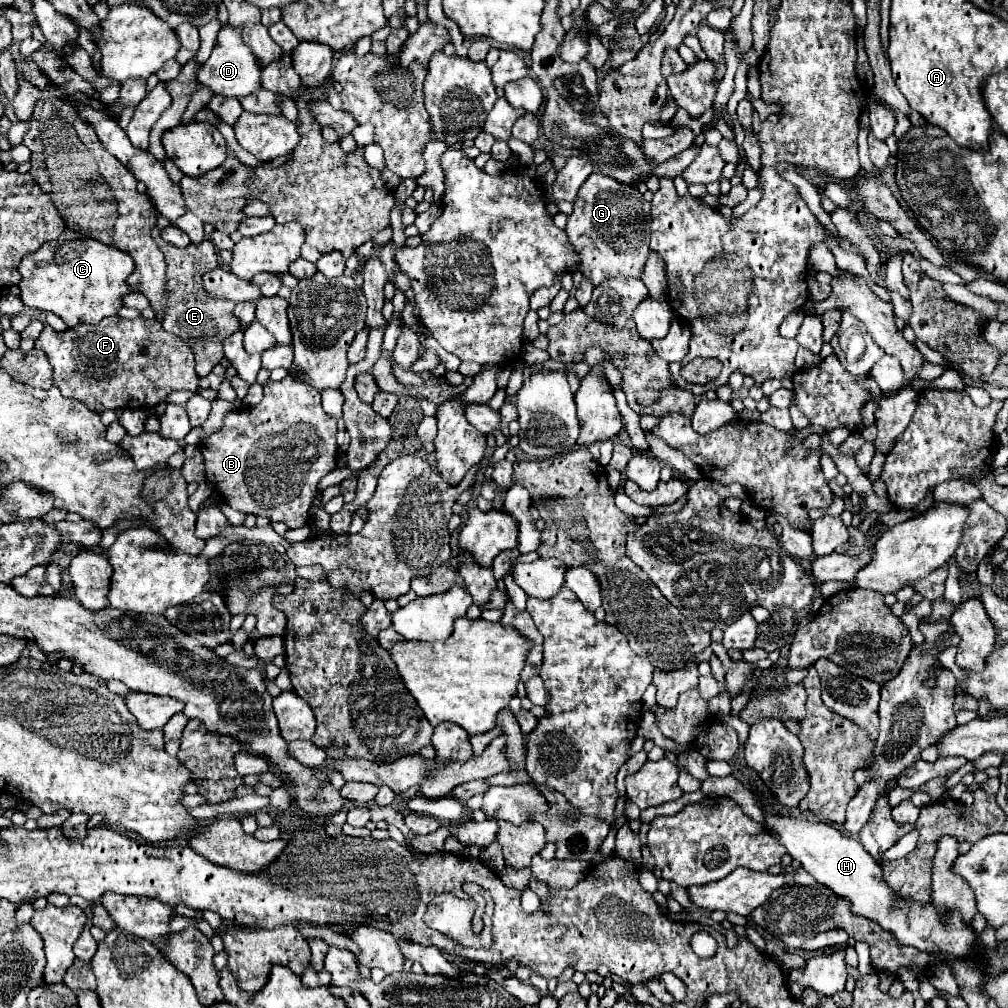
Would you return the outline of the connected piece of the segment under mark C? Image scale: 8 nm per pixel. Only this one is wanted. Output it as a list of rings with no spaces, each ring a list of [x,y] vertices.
[[[65,230],[59,240],[45,244],[39,252],[21,260],[21,300],[29,308],[57,314],[69,328],[81,322],[99,324],[107,316],[117,316],[123,308],[123,296],[133,290],[127,284],[133,268],[135,264],[125,252],[81,236],[79,232]]]

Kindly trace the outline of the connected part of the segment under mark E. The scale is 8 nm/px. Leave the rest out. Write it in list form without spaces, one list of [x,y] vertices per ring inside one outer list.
[[[159,216],[157,226],[151,232],[153,240],[165,254],[165,262],[167,262],[167,284],[165,284],[167,286],[167,308],[161,318],[161,326],[191,346],[191,350],[195,354],[197,374],[207,376],[211,372],[211,368],[215,364],[219,364],[219,360],[223,358],[221,340],[239,330],[239,320],[233,314],[233,308],[235,308],[233,302],[217,300],[217,298],[209,296],[203,288],[203,274],[211,272],[213,268],[219,266],[219,254],[217,254],[213,242],[203,240],[199,246],[189,244],[187,248],[175,248],[173,244],[163,242],[163,238],[160,236],[161,230],[169,224],[170,222],[165,217]]]

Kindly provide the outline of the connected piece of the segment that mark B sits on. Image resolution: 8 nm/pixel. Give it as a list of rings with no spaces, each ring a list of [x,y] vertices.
[[[287,376],[281,382],[267,380],[265,396],[257,406],[233,410],[225,414],[223,428],[213,432],[201,442],[201,454],[205,462],[205,478],[219,490],[225,502],[241,512],[267,516],[273,522],[279,520],[287,528],[299,528],[309,522],[309,508],[317,492],[319,480],[335,468],[337,460],[337,418],[329,416],[321,408],[321,394],[295,376]]]

